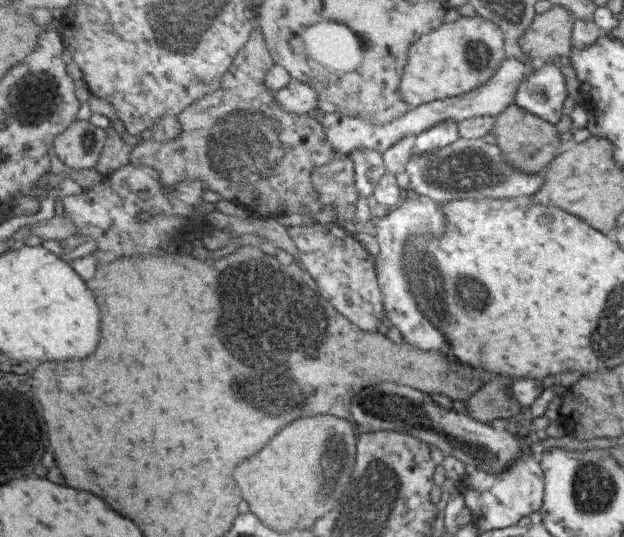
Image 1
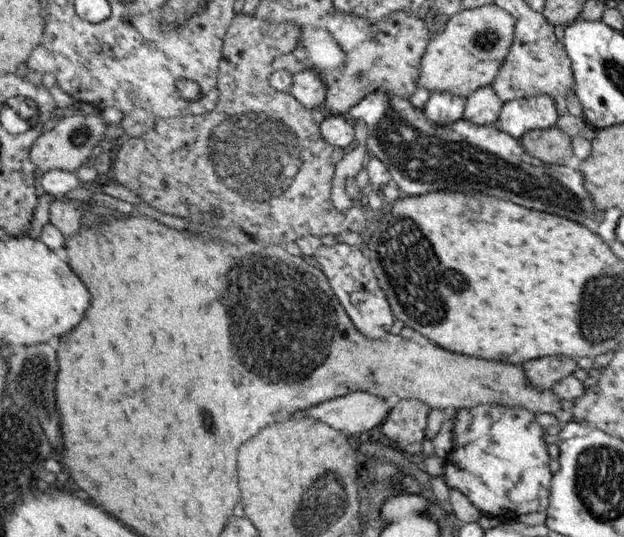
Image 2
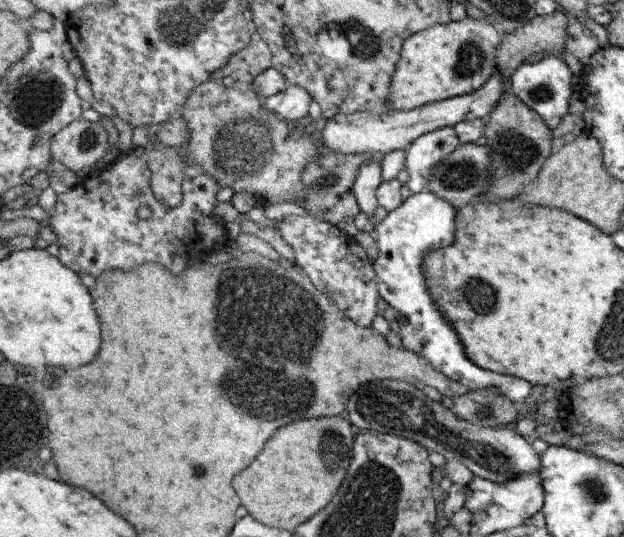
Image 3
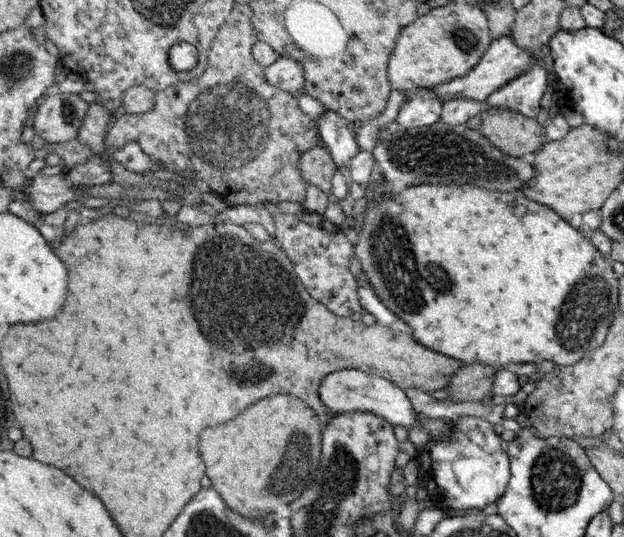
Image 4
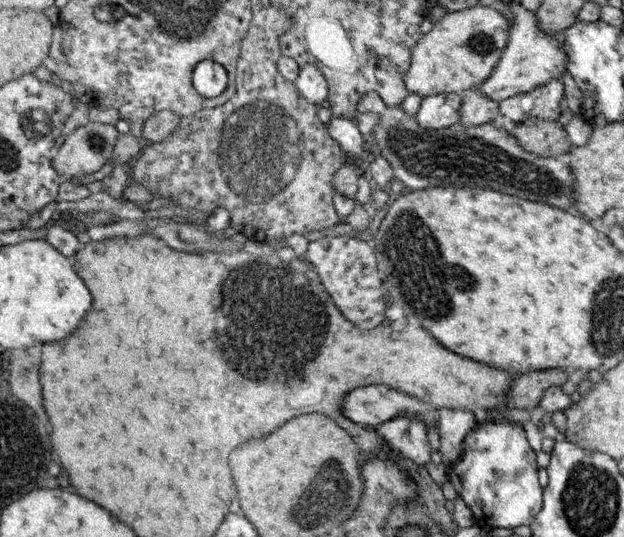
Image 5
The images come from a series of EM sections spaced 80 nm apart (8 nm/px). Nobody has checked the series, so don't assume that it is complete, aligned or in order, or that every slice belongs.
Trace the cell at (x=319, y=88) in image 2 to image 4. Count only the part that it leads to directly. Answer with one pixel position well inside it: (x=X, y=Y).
(x=288, y=75)

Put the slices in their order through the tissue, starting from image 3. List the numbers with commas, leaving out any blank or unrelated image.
3, 1, 4, 5, 2

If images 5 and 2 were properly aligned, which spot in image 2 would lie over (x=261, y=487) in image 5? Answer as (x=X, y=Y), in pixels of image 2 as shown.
(x=264, y=493)

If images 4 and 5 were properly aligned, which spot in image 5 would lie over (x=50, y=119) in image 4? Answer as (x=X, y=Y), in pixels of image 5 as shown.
(x=76, y=151)

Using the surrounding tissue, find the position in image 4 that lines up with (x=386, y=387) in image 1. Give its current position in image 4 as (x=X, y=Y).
(x=353, y=372)

